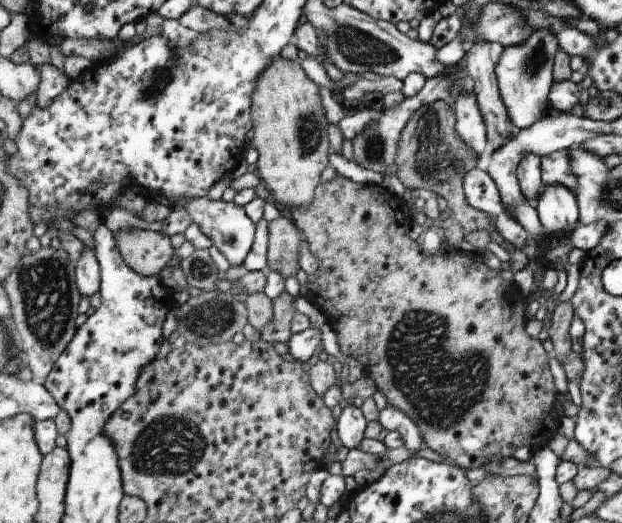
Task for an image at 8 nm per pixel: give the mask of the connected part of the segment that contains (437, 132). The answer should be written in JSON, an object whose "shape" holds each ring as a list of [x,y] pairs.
{"shape":[[[444,100],[425,104],[415,110],[402,131],[398,145],[397,176],[406,188],[427,189],[442,196],[449,203],[449,211],[467,232],[495,231],[494,219],[467,201],[464,179],[477,167],[479,154],[460,136],[456,125],[456,108]]]}

